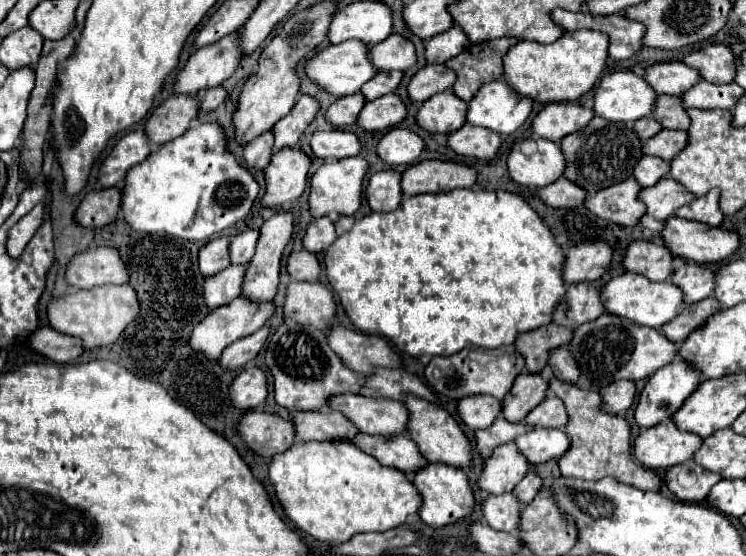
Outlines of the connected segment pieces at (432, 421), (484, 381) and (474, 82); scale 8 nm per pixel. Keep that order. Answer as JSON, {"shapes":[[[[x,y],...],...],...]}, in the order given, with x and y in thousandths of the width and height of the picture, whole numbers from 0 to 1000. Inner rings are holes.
{"shapes":[[[[548,714],[543,721],[543,732],[551,743],[551,757],[546,764],[546,775],[548,775],[551,790],[556,797],[562,797],[562,808],[575,833],[599,833],[599,836],[618,840],[618,844],[626,844],[634,836],[631,797],[607,746],[602,746],[594,732],[578,728],[575,721],[567,721],[562,714]]],[[[674,621],[669,628],[653,631],[653,656],[639,653],[631,642],[631,628],[621,628],[610,638],[605,638],[605,642],[580,642],[578,653],[570,664],[570,678],[586,707],[599,710],[602,718],[621,718],[621,714],[629,714],[629,710],[658,710],[664,718],[674,718],[685,703],[690,678],[701,667],[704,667],[701,638],[698,635],[693,638],[690,621]],[[583,664],[591,664],[591,671],[594,671],[591,682],[580,678]]],[[[672,67],[629,81],[626,92],[597,113],[615,131],[607,167],[621,182],[631,182],[645,153],[674,142],[674,103],[690,77],[696,77],[693,67]]]]}

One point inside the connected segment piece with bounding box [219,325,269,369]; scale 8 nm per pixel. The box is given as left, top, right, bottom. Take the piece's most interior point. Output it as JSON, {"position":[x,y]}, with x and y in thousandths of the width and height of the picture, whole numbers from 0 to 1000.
{"position":[323,633]}

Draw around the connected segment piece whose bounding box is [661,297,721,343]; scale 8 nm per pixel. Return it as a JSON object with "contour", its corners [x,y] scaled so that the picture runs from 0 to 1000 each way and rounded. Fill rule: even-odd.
{"contour":[[[948,534],[937,545],[929,545],[924,552],[916,552],[916,563],[910,563],[910,570],[905,570],[905,577],[897,577],[894,585],[889,585],[889,599],[894,610],[913,617],[918,613],[932,592],[942,588],[948,581],[948,574],[953,567],[958,567],[966,556],[964,541],[958,534]]]}

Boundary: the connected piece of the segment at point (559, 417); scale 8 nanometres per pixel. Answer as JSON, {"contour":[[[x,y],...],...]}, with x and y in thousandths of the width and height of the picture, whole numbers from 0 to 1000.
{"contour":[[[736,703],[728,728],[720,728],[720,736],[714,736],[704,750],[704,757],[717,768],[752,768],[755,772],[763,757],[763,746],[755,721],[741,703]]]}

